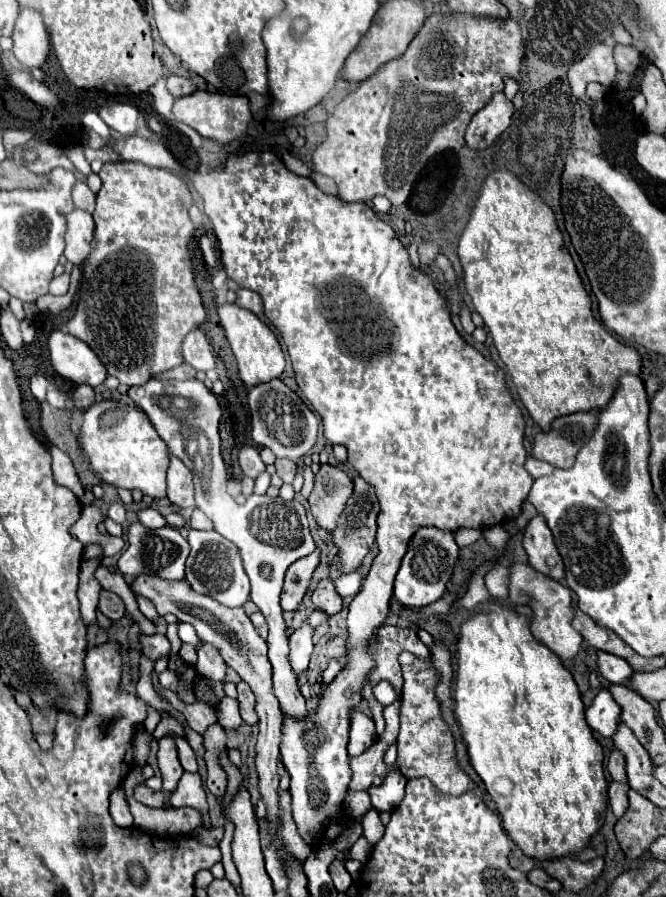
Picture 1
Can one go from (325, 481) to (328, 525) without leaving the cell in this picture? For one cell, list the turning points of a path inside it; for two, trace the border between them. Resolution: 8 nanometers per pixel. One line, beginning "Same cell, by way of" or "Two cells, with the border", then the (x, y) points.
Same cell, by way of (336, 502)

